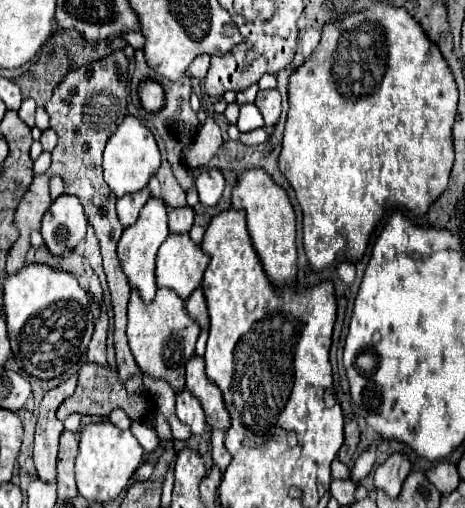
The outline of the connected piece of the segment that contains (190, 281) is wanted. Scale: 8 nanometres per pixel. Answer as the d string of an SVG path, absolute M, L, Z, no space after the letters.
M170 233L156 259L156 281L158 287L174 289L182 299L200 285L202 275L208 267L208 253L196 245L188 233Z

